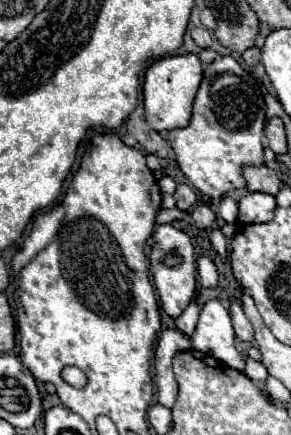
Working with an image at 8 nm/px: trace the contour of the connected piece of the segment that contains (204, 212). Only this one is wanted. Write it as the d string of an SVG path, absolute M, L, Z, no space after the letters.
M200 204L200 206L194 208L192 218L194 218L194 222L196 222L198 228L210 228L210 226L214 224L214 218L216 218L216 216L214 216L214 212L212 212L208 206Z

